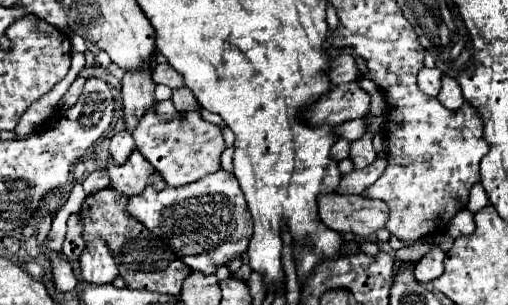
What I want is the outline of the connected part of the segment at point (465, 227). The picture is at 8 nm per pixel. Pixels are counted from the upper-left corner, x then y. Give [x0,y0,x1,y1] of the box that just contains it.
[445,208,475,238]

